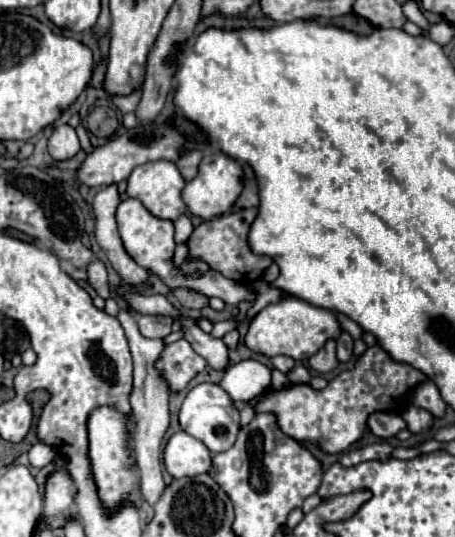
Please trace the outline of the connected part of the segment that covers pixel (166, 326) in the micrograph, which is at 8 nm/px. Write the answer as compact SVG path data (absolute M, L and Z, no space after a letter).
M139 314L137 324L143 336L147 338L165 338L171 334L173 316L161 316L161 314Z

